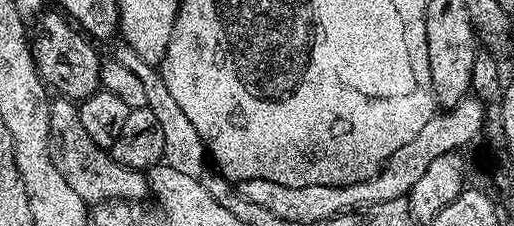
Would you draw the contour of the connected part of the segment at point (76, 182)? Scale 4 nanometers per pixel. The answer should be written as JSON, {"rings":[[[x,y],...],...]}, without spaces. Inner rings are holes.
{"rings":[[[55,97],[50,103],[50,155],[60,168],[60,176],[68,180],[72,192],[87,204],[101,204],[107,200],[121,200],[134,204],[137,198],[147,197],[148,178],[143,171],[121,166],[110,157],[109,149],[97,146],[80,124],[80,112],[71,99]]]}

